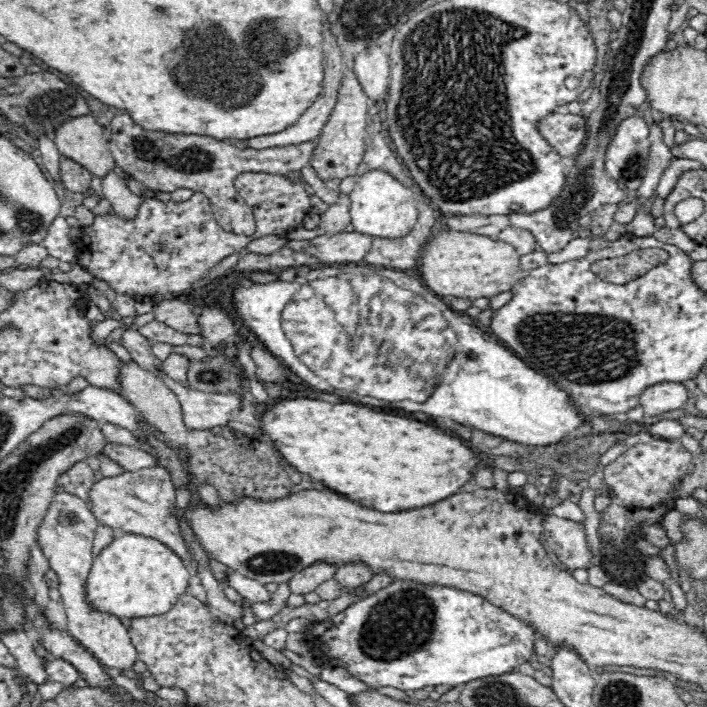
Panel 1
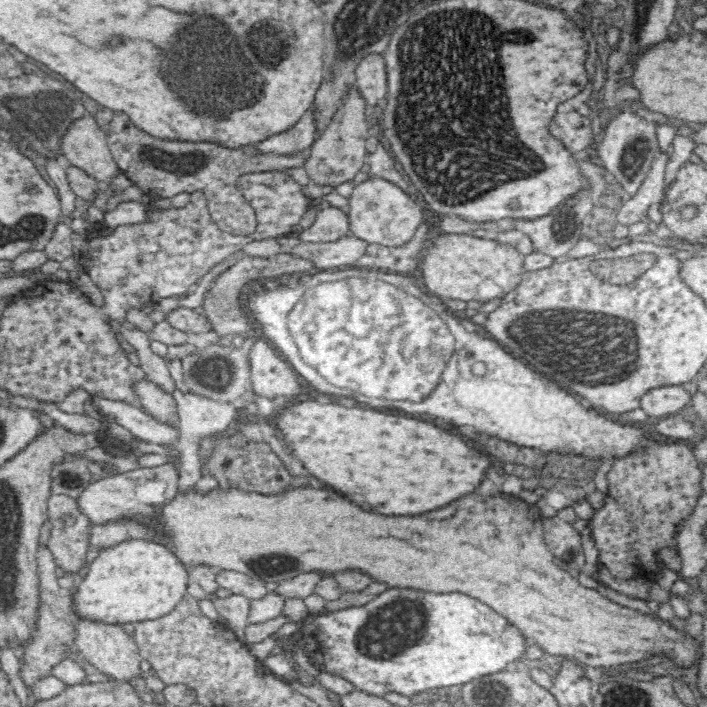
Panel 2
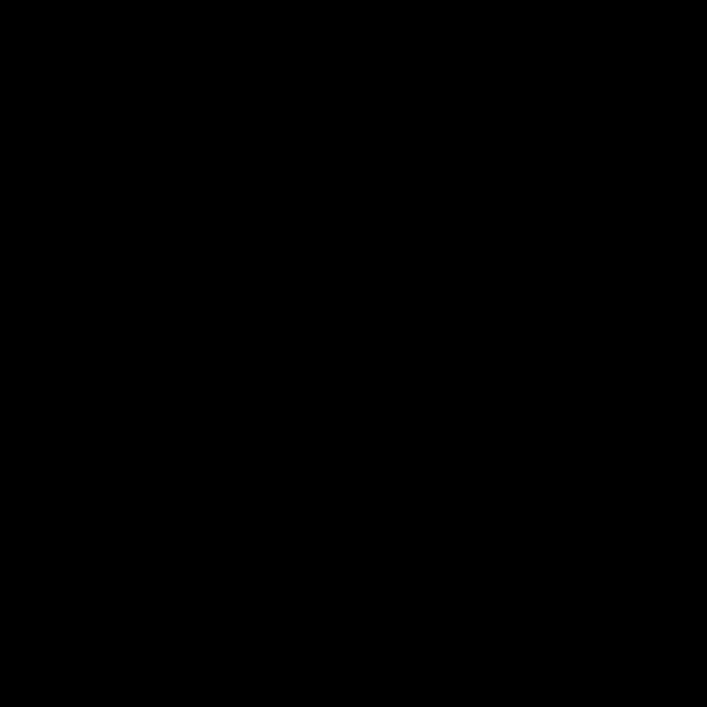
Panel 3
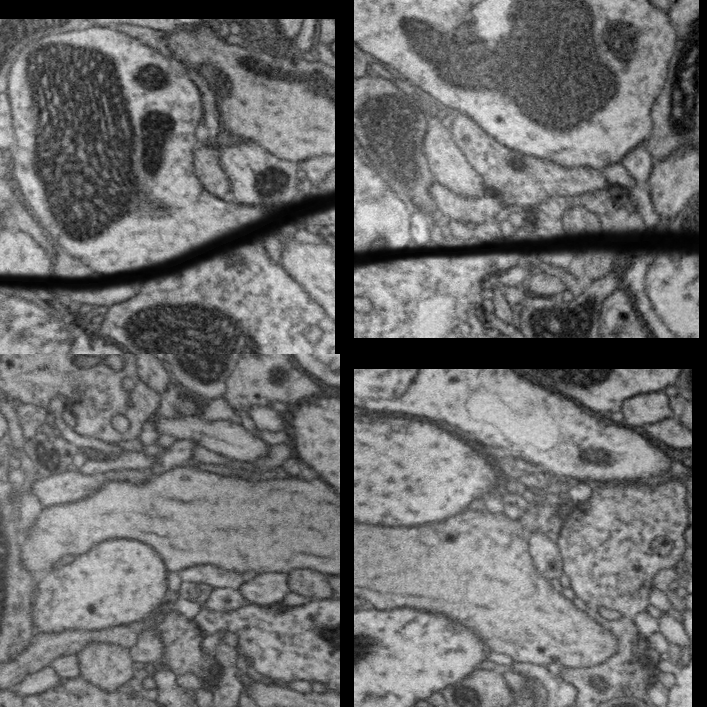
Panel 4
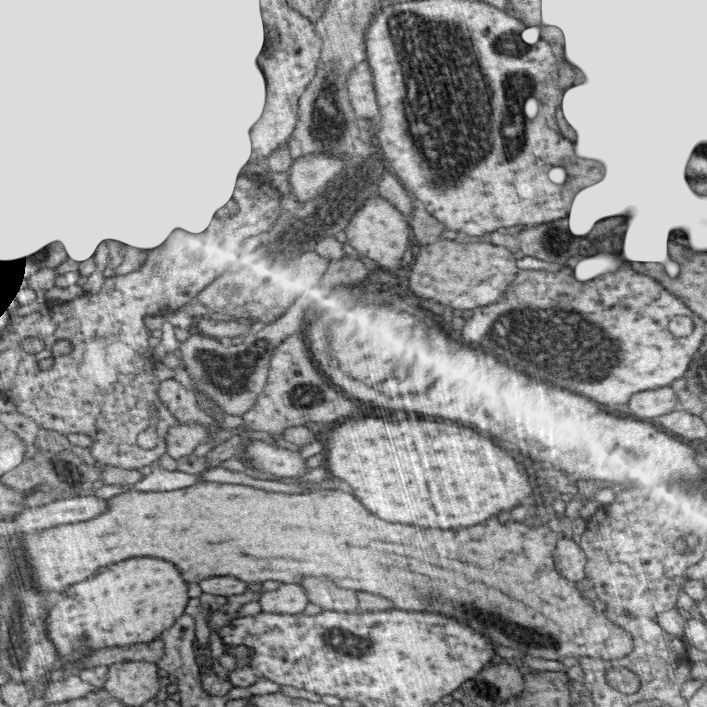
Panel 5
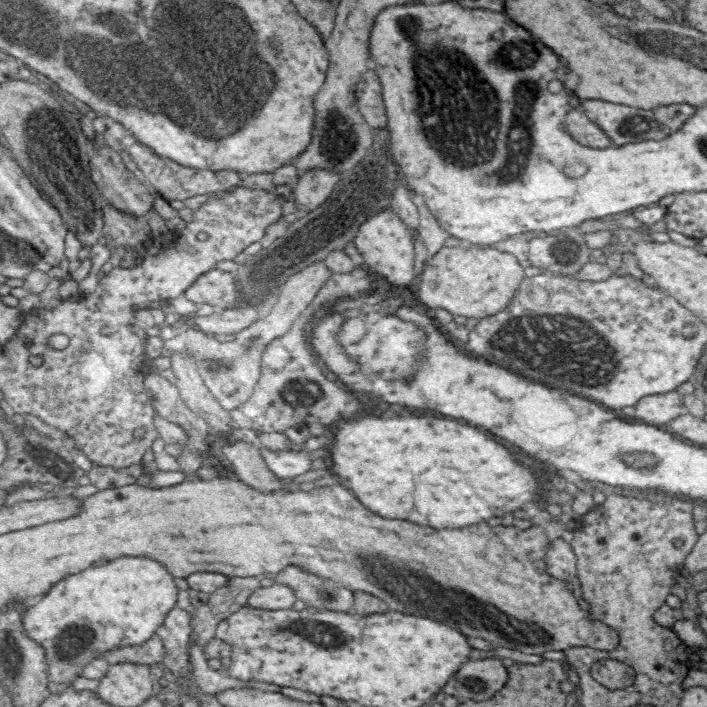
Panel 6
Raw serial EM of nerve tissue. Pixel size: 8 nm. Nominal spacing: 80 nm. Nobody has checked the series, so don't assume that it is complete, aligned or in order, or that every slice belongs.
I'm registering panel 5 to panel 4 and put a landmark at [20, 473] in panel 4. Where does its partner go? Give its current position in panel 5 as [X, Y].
[44, 493]

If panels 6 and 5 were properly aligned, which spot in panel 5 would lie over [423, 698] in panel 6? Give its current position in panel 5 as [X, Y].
[431, 702]

